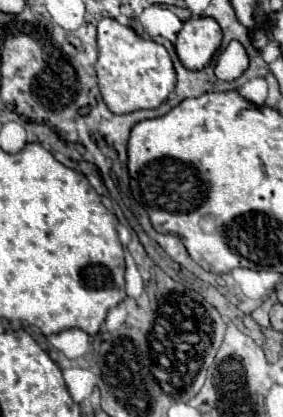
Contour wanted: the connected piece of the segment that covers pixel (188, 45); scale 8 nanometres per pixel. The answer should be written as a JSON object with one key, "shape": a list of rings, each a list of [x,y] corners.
{"shape":[[[192,18],[184,22],[176,40],[176,54],[184,68],[202,70],[220,48],[222,30],[214,18]]]}

